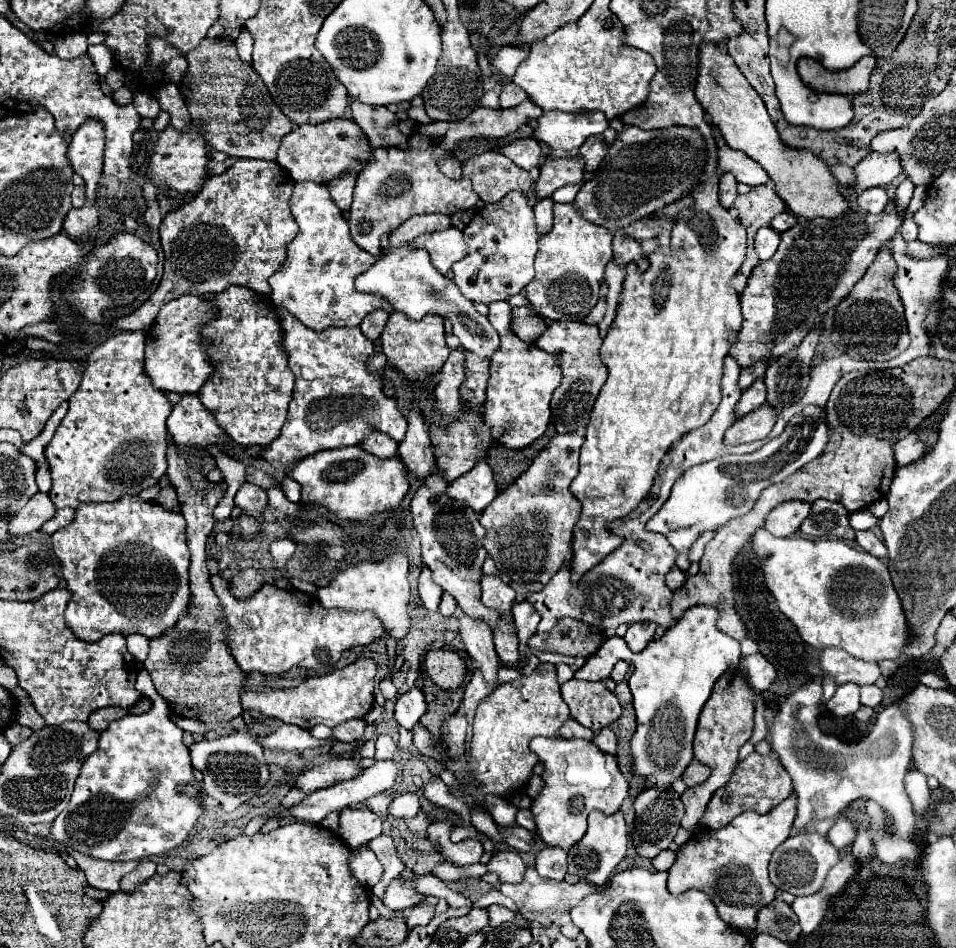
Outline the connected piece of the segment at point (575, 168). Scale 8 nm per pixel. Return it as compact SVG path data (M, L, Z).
M581 155L555 159L555 157L543 157L539 179L535 181L533 195L537 201L551 197L557 189L565 185L581 185L585 175L585 161Z

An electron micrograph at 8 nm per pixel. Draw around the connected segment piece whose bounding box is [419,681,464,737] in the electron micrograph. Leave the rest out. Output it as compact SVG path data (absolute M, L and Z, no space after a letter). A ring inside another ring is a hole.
M429 681L423 685L423 693L427 699L427 711L421 717L421 725L427 727L435 737L441 737L441 723L447 719L447 715L453 715L457 711L464 695L461 687L453 691L444 691L437 685L429 685Z

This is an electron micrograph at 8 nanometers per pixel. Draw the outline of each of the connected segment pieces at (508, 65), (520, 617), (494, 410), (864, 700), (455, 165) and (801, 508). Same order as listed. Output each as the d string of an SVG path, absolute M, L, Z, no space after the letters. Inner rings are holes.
M505 45L493 55L493 67L507 77L515 75L515 69L529 55L529 45Z
M529 601L515 603L511 613L513 613L513 619L515 619L517 633L519 633L519 655L521 655L521 659L525 659L527 653L529 653L527 641L535 633L541 617L539 617L539 613L533 609L533 605Z
M507 301L491 303L487 319L499 331L501 345L491 357L491 377L487 385L487 399L483 403L483 419L493 431L495 441L511 449L521 449L541 437L549 425L551 393L559 387L561 369L553 355L537 349L533 343L523 343L511 331L511 311Z
M877 685L861 687L861 705L877 707L881 703L881 699L883 699L883 695L881 695L881 689Z
M457 157L439 161L439 169L441 169L441 173L445 173L451 179L459 179L461 177L461 161Z
M785 501L767 515L765 529L777 537L789 537L799 531L799 525L809 515L809 507L805 501Z

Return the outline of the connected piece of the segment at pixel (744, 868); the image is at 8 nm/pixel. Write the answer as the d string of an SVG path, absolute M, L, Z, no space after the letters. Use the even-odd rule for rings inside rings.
M795 795L787 797L783 803L773 807L767 815L741 813L729 825L721 829L699 827L691 839L679 849L677 861L669 869L667 887L673 895L699 889L705 891L717 907L719 917L733 925L753 925L757 909L769 905L775 897L775 885L769 881L769 859L773 851L789 837L789 829L795 819Z

